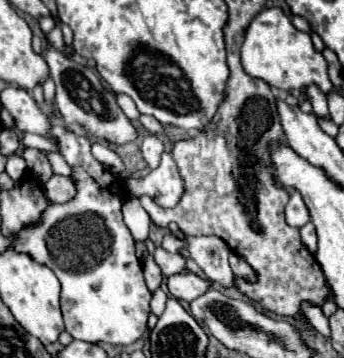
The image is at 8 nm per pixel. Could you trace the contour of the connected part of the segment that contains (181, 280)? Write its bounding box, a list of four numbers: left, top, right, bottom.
[167,273,209,301]

